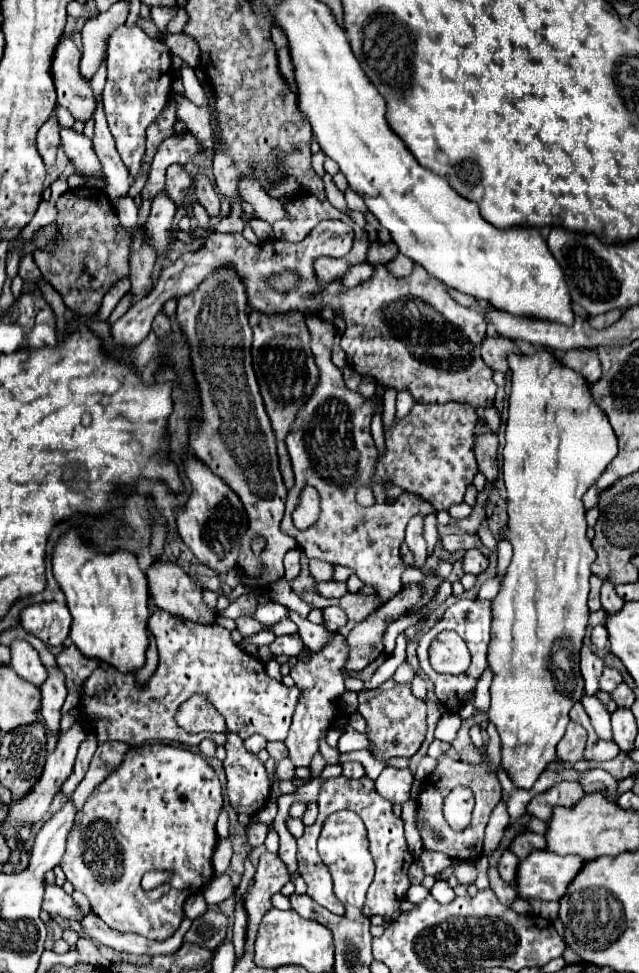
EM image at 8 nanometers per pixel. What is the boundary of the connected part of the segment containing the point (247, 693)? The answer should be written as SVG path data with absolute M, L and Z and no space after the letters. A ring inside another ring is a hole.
M156 610L148 620L148 628L158 644L158 668L148 684L140 684L136 672L120 672L106 664L100 664L82 684L78 702L80 722L86 724L86 730L90 730L98 744L120 740L130 746L142 746L144 742L162 740L198 746L204 738L210 738L224 746L228 732L238 734L242 740L252 734L262 734L266 740L286 740L300 690L272 680L266 674L264 662L244 652L230 638L226 628L216 624L202 626L194 622L178 622L166 614L166 610ZM194 694L204 694L208 702L214 704L226 720L226 732L190 734L178 726L174 716Z

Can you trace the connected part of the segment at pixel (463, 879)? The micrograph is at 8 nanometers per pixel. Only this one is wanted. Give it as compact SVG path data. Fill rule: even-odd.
M460 862L460 866L456 866L456 870L454 870L454 876L458 878L458 882L460 882L460 884L468 886L468 884L474 884L474 882L476 882L478 870L474 868L474 864L466 864L466 862Z

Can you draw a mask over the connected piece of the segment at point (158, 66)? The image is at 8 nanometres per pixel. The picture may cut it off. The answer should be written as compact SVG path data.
M126 26L126 30L116 30L108 42L104 112L110 132L116 138L116 148L122 156L122 162L128 166L134 178L140 176L142 160L146 156L146 130L152 122L156 122L172 94L174 68L168 58L172 58L172 54L166 50L166 46L162 46L162 40L150 38L140 26Z

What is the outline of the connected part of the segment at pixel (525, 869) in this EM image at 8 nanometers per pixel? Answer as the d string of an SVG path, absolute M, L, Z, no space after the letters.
M532 850L518 862L514 892L522 900L560 900L570 880L578 874L584 860L578 856L558 856L550 850Z

